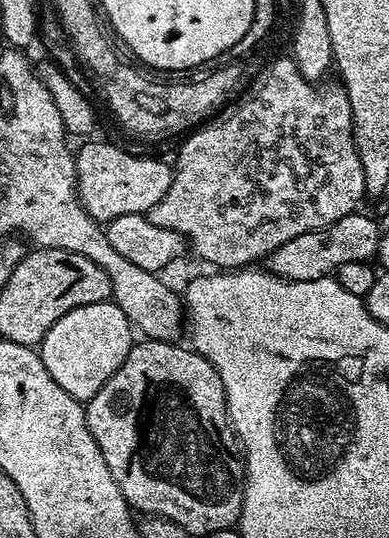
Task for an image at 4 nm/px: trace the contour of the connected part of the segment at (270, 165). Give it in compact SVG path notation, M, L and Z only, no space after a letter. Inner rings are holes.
M289 57L277 59L274 63L267 64L253 80L251 79L248 80L248 83L250 82L249 88L247 88L247 83L244 90L236 96L236 99L238 98L237 104L235 104L235 99L232 105L222 107L212 118L184 136L183 142L185 144L177 151L177 163L172 164L173 180L171 185L165 196L147 213L147 218L155 225L163 225L163 229L171 229L183 236L191 251L194 251L203 262L210 263L213 266L210 268L213 269L248 268L250 265L256 264L253 263L256 259L264 260L275 249L279 249L279 245L287 245L287 241L300 237L302 233L311 233L315 229L335 225L335 221L339 221L339 217L354 214L360 208L357 206L360 205L361 199L366 198L363 165L359 161L359 153L353 140L351 105L347 101L347 93L340 82L326 82L324 85L308 83L303 77L303 73L299 73L299 69Z

